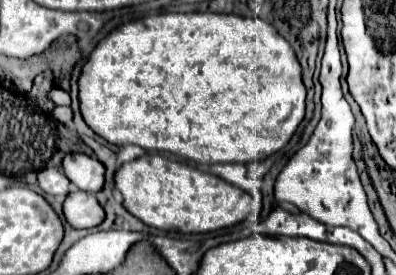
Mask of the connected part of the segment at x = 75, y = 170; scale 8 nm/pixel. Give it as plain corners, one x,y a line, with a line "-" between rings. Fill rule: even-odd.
74,153
64,157
62,171
66,177
86,193
98,193
104,187
104,165
96,157

